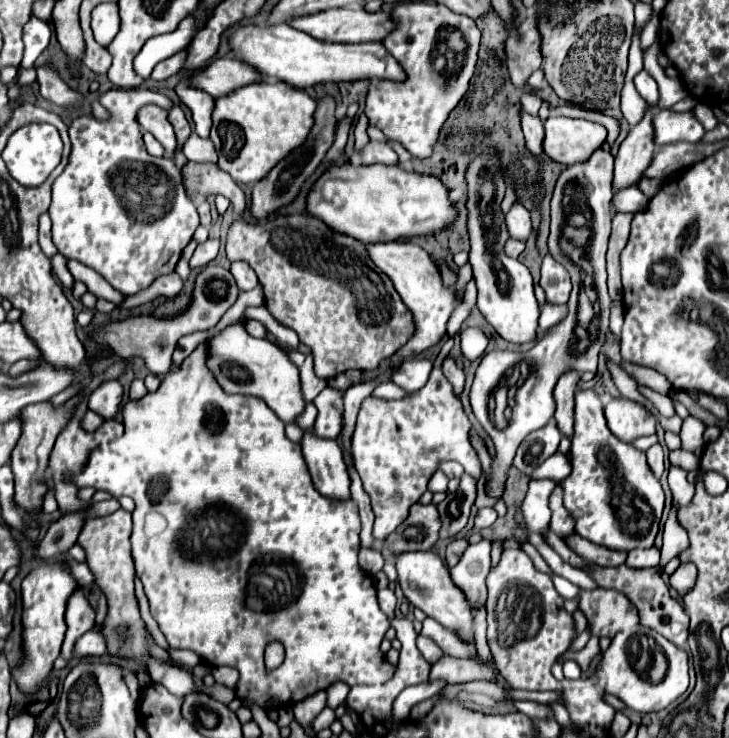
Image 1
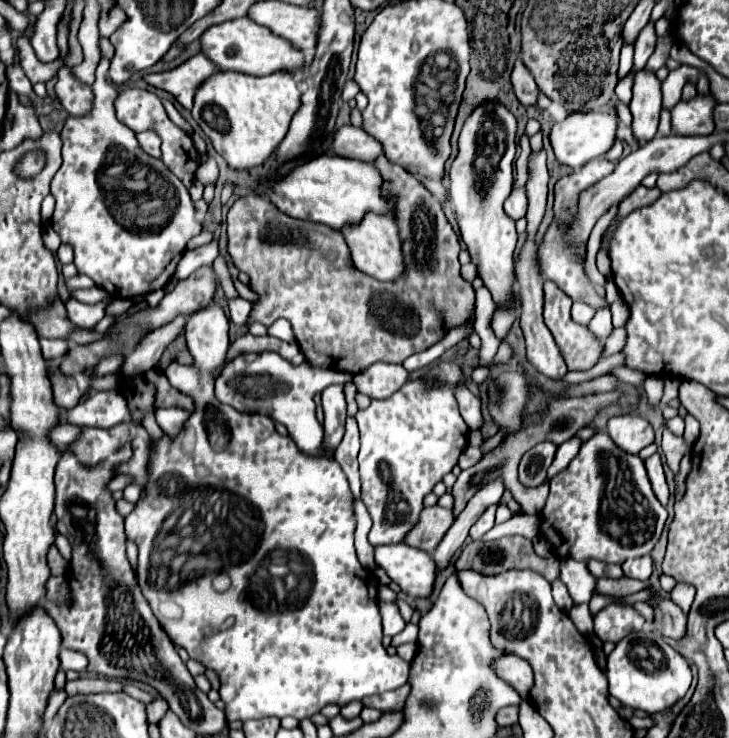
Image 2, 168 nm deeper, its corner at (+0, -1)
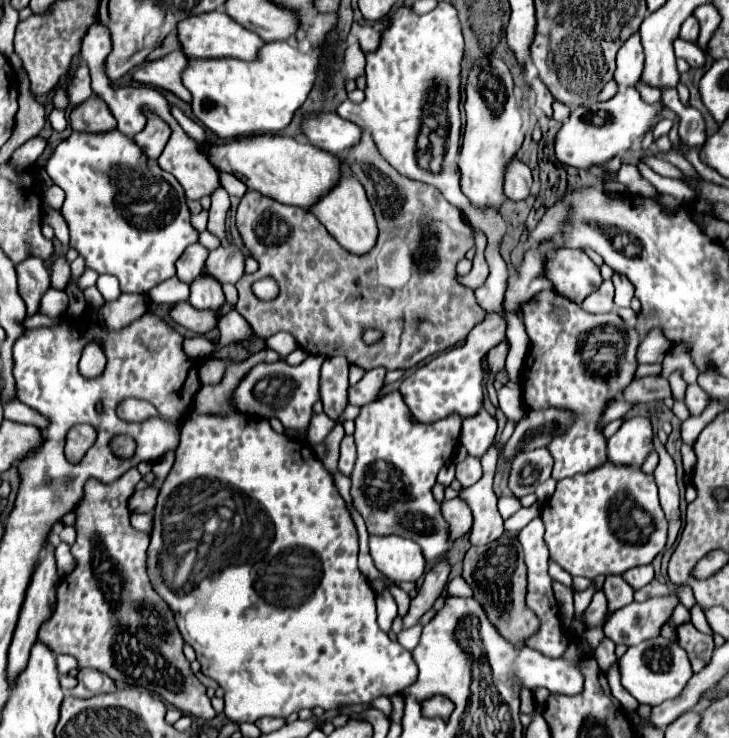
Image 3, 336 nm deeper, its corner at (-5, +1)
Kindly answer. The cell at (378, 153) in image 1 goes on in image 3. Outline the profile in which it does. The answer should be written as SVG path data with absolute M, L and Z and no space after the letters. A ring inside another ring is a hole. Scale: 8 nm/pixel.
M311 114L303 122L303 134L311 144L331 154L345 154L361 140L361 130L337 114Z

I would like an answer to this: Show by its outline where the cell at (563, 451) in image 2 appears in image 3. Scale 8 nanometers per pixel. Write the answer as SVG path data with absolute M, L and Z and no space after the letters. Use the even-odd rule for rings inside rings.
M613 402L613 404L609 404L607 412L603 412L603 426L607 426L609 422L621 418L629 408L631 408L631 404L627 404L627 402Z

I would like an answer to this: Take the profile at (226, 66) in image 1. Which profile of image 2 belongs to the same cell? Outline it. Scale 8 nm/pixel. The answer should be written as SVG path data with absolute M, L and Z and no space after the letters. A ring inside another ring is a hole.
M196 54L172 70L144 74L144 80L154 88L170 92L184 108L190 110L194 104L194 90L214 72L218 72L218 68L204 54Z

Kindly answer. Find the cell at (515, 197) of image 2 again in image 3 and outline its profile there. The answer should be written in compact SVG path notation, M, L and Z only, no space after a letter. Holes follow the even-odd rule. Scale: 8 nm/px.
M513 158L509 172L505 176L505 196L513 202L527 200L531 194L531 186L533 186L531 170L523 162Z

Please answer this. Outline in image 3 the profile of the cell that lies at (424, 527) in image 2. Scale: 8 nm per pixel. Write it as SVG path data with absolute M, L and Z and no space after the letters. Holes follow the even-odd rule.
M459 498L445 500L445 502L441 504L441 512L443 512L443 518L447 520L447 524L449 524L449 528L451 528L453 540L461 538L463 534L467 534L467 532L471 530L471 522L473 522L471 510L469 510L467 504L461 502Z

